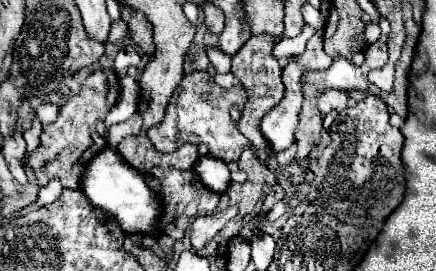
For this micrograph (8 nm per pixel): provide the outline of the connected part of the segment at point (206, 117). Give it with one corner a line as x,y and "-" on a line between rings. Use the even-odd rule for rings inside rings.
193,71
185,75
179,87
175,89
167,105
165,119
159,125
153,125
151,131
147,131
147,135
151,143
165,153
177,151
183,143
195,143
195,145
205,143
213,157
223,159
225,163
237,161
239,159
237,153
241,155
243,149
251,147
251,141
239,131
229,111
235,106
242,111
247,98
247,91
242,85
234,86
233,89
223,89
213,81
213,77
207,71

